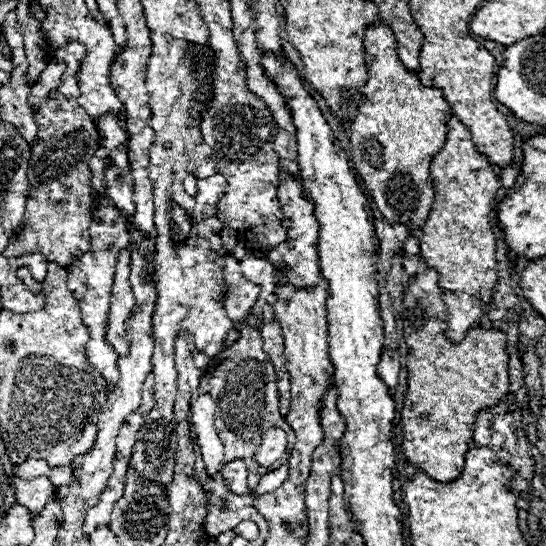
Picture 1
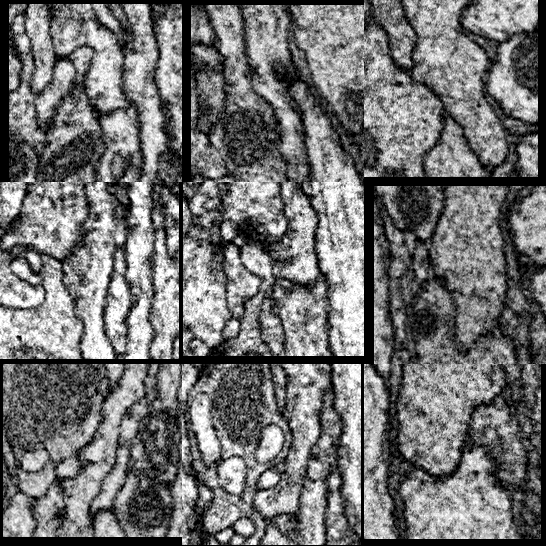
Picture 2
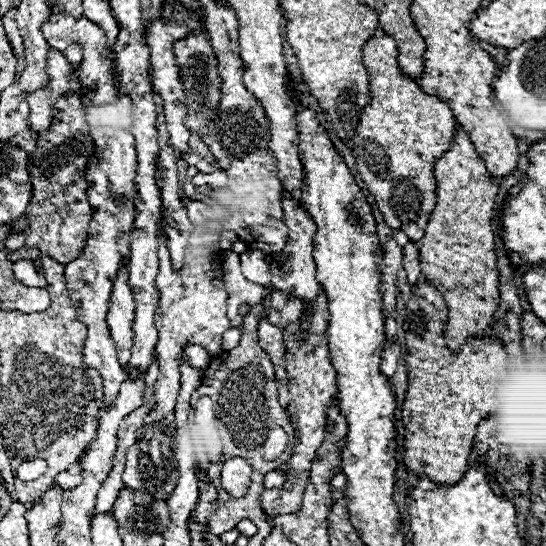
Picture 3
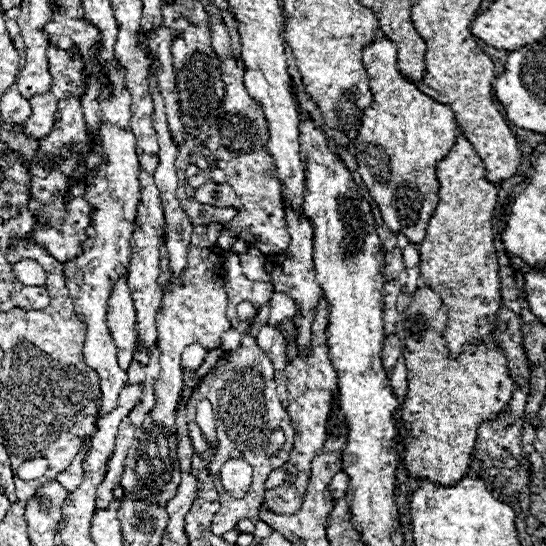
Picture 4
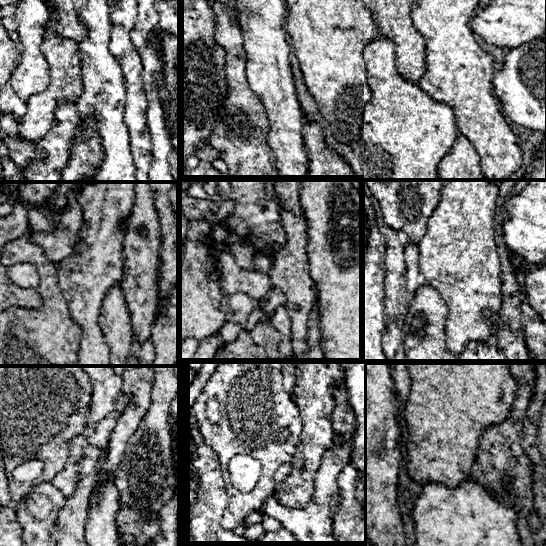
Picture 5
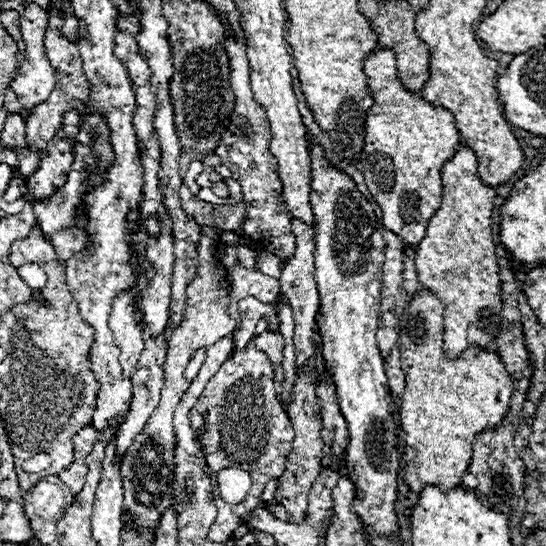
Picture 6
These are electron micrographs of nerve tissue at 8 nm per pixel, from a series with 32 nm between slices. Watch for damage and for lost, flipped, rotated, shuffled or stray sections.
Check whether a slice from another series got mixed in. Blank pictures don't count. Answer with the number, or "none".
none

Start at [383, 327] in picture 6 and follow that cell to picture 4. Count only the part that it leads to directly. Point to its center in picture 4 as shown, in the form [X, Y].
[392, 349]

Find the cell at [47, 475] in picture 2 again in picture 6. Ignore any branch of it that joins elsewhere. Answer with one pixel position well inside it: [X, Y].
[50, 395]

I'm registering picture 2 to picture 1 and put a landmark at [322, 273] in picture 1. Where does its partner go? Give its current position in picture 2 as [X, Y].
[322, 264]

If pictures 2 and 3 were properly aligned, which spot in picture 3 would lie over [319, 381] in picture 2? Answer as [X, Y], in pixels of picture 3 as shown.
[322, 382]

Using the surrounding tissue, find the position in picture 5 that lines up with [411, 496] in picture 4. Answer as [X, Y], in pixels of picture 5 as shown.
[414, 497]

